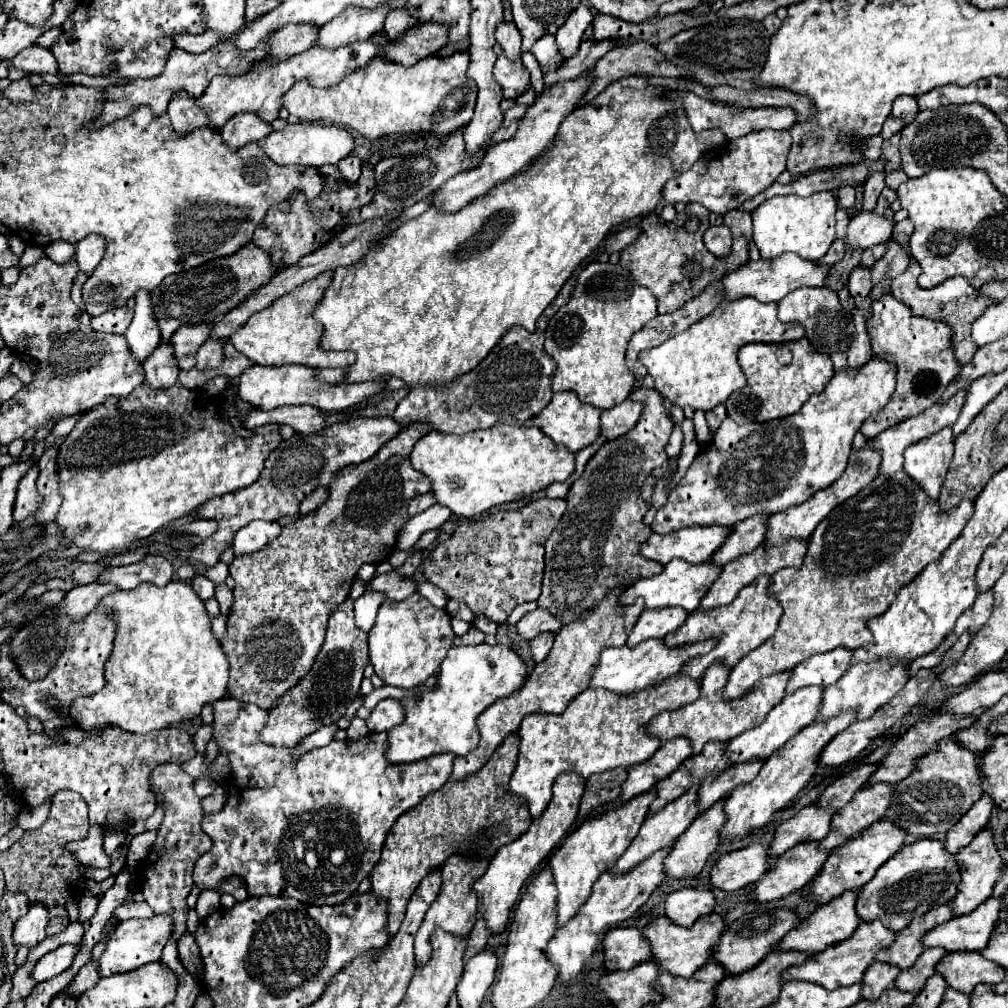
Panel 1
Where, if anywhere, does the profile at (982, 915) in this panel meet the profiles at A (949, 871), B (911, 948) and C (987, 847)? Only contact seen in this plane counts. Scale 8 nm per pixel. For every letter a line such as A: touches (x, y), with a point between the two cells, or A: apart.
A: apart
B: touches (935, 927)
C: touches (974, 908)

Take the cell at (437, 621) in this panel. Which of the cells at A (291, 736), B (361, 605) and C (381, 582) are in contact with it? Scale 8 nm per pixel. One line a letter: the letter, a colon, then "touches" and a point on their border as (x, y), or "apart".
A: touches (367, 648)
B: touches (375, 615)
C: touches (401, 599)

